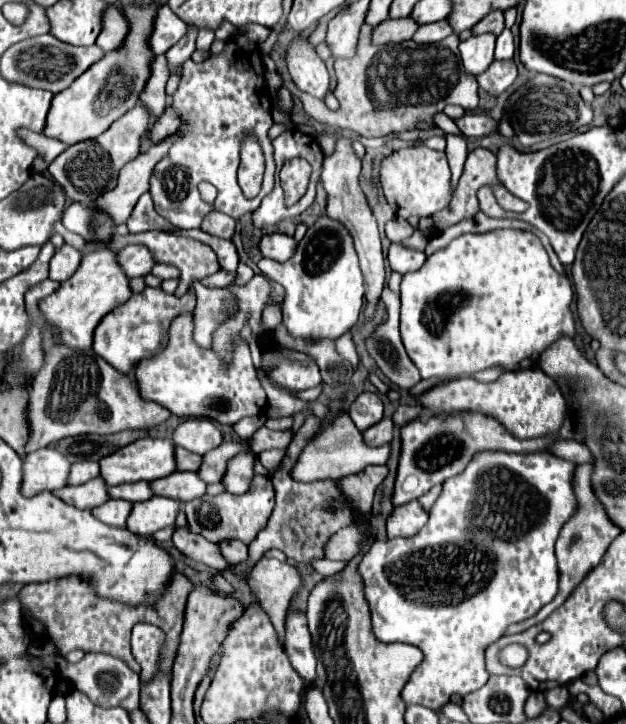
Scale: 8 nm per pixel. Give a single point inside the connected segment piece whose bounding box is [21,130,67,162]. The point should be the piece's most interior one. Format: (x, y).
(49, 148)

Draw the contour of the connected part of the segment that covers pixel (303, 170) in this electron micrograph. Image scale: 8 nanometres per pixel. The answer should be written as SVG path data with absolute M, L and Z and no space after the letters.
M293 158L283 164L279 178L281 178L281 186L285 190L287 206L295 204L305 194L307 184L309 184L309 174L311 174L311 166L303 158Z

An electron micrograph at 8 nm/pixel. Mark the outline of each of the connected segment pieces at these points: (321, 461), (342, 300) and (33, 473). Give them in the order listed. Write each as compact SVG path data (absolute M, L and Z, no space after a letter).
M339 416L331 426L325 428L325 432L321 432L317 438L313 438L307 448L303 450L303 454L299 456L291 476L299 482L313 482L313 480L325 480L325 478L343 478L343 476L351 476L361 472L365 466L371 464L387 464L391 456L391 446L379 446L379 448L371 448L363 442L361 432L355 428L355 424L351 422L349 416Z
M321 216L307 228L307 234L299 242L291 260L275 264L275 260L261 258L259 270L263 276L285 288L287 296L283 300L283 324L293 336L335 340L357 322L365 294L363 274L353 246L353 236L339 220Z
M57 448L35 450L23 460L23 496L35 496L43 490L67 486L71 462Z

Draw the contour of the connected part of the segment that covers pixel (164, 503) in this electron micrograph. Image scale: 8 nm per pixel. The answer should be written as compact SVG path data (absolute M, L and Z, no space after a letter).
M153 496L147 502L133 504L131 516L127 518L127 528L137 536L153 536L157 530L175 526L179 508L181 508L179 500Z

